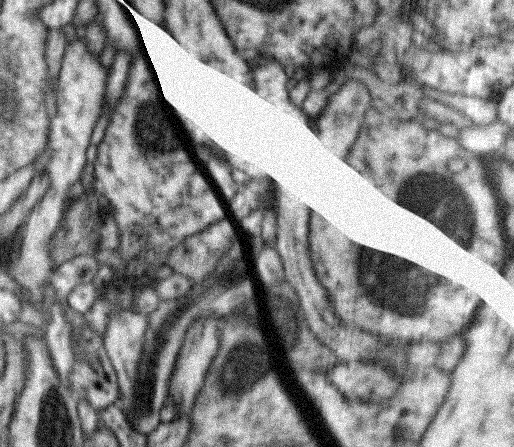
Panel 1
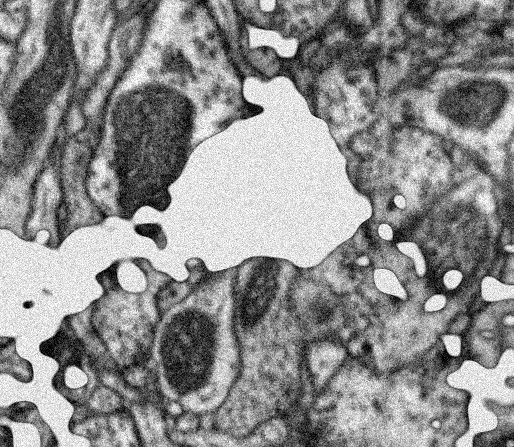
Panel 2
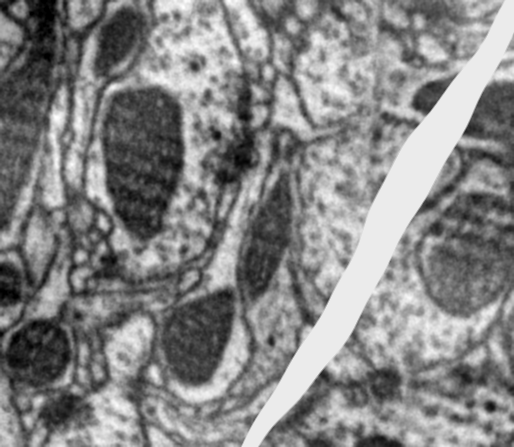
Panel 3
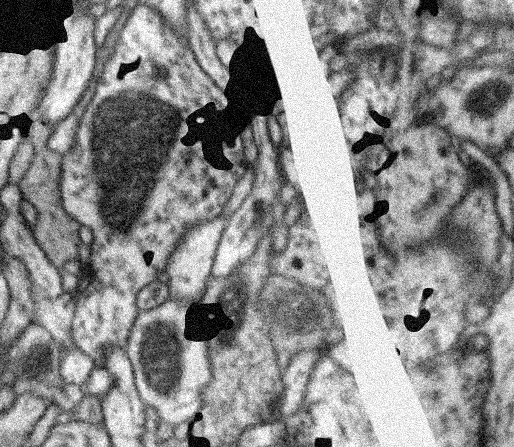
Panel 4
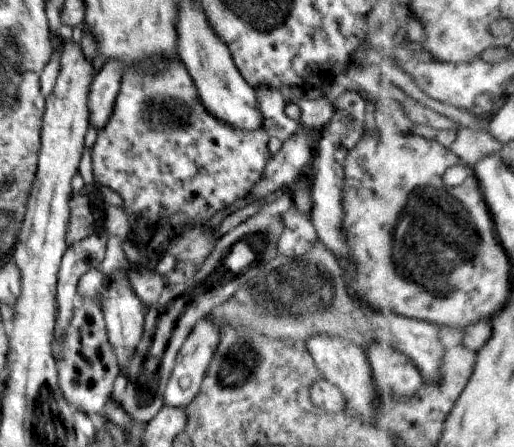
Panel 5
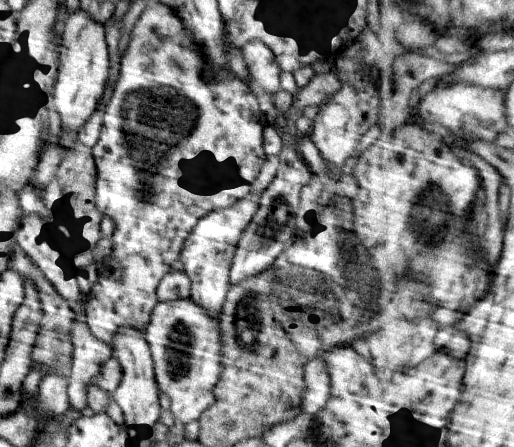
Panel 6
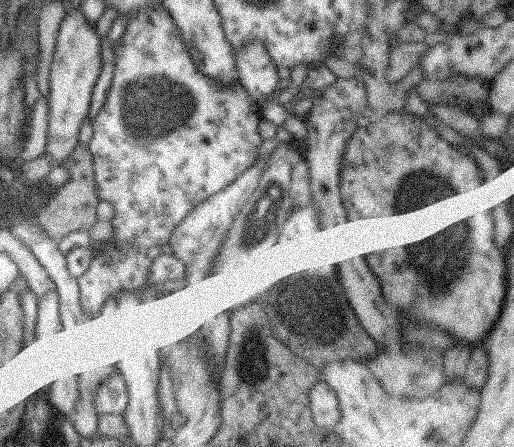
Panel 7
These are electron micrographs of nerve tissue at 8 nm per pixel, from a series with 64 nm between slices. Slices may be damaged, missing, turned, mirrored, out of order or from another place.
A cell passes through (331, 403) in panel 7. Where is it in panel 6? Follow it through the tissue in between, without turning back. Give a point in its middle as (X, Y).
(316, 392)

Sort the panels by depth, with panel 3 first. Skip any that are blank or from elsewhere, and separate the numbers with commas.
3, 2, 4, 6, 7, 1, 5

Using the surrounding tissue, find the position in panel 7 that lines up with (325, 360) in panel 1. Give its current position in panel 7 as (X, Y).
(368, 350)

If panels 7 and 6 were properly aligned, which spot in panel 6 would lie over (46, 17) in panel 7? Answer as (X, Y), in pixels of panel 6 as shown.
(50, 26)

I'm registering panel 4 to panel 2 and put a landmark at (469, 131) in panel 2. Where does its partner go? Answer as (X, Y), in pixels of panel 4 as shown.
(476, 129)

